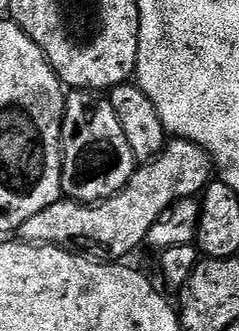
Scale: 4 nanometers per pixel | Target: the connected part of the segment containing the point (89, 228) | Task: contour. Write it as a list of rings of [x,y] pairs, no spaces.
[[[172,139],[165,144],[161,153],[151,161],[143,162],[137,168],[136,174],[110,199],[98,201],[94,205],[81,205],[78,201],[61,199],[50,207],[38,211],[38,215],[26,219],[18,230],[19,240],[25,243],[43,243],[45,245],[59,245],[61,249],[71,249],[81,255],[87,255],[95,260],[107,262],[109,259],[124,259],[127,253],[135,251],[139,245],[143,246],[150,235],[150,227],[163,217],[164,213],[176,201],[184,197],[196,197],[203,194],[205,185],[213,180],[214,166],[207,151],[198,147],[192,141]]]

